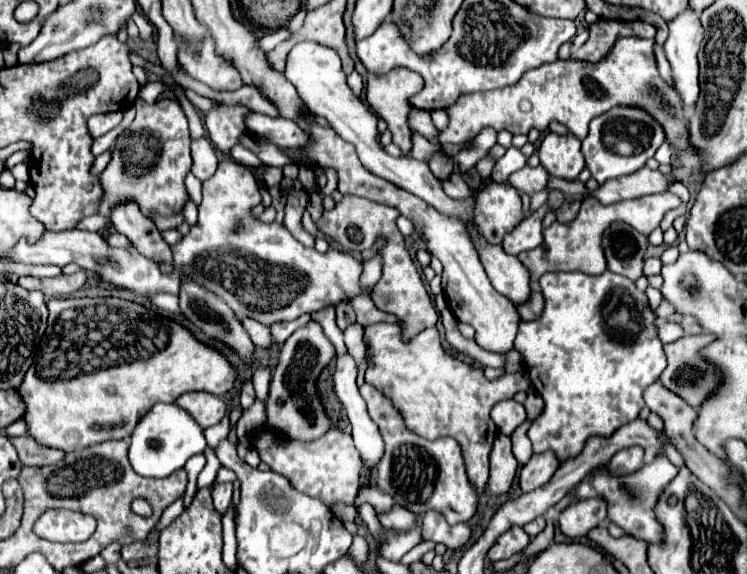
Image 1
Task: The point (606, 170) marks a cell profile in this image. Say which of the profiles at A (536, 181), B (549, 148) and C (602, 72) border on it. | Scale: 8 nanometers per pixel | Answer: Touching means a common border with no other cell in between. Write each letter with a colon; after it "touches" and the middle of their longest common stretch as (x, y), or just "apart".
A: apart
B: touches (582, 153)
C: touches (629, 106)

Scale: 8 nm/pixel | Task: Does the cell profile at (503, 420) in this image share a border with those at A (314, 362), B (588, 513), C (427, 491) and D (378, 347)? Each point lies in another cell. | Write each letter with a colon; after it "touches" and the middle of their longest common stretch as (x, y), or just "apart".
A: apart
B: apart
C: apart
D: touches (492, 408)

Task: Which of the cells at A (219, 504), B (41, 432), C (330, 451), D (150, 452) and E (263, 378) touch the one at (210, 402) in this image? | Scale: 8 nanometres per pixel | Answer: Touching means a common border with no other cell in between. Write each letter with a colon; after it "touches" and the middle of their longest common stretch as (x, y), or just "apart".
A: apart
B: touches (197, 391)
C: apart
D: touches (189, 414)
E: apart

